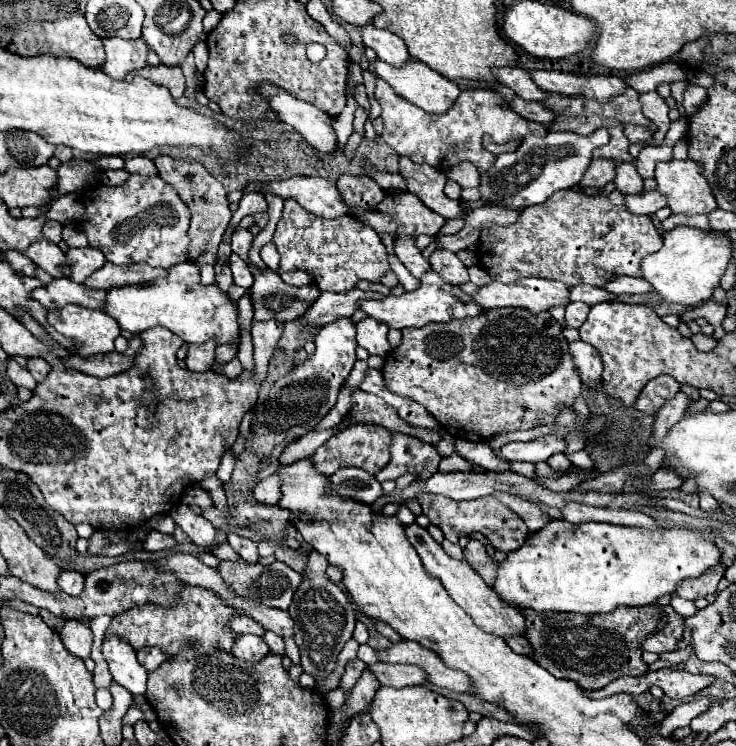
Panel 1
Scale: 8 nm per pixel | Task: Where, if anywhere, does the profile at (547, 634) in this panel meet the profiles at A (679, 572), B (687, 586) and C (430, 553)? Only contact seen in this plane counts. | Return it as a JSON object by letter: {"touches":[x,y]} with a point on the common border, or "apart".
{"A":{"touches":[587,614]},"B":"apart","C":{"touches":[524,622]}}

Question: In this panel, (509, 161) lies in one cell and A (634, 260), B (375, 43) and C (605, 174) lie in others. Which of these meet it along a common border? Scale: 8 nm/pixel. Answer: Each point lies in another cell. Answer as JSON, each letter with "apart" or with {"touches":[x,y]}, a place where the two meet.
{"A":{"touches":[546,199]},"B":"apart","C":{"touches":[585,170]}}

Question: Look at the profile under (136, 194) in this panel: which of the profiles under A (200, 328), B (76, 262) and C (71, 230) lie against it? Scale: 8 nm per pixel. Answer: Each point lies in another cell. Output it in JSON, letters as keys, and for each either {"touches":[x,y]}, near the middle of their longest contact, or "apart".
{"A":{"touches":[177,263]},"B":{"touches":[100,250]},"C":{"touches":[84,232]}}

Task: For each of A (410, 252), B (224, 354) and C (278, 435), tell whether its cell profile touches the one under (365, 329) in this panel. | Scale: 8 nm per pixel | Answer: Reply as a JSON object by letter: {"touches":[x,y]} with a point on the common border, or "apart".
{"A":"apart","B":"apart","C":{"touches":[356,333]}}

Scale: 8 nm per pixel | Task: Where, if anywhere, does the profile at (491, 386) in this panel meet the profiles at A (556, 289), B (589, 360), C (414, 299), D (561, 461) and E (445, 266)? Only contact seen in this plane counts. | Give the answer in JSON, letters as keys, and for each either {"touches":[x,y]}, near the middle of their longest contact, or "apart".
{"A":{"touches":[517,307]},"B":{"touches":[574,365]},"C":{"touches":[442,322]},"D":"apart","E":"apart"}

